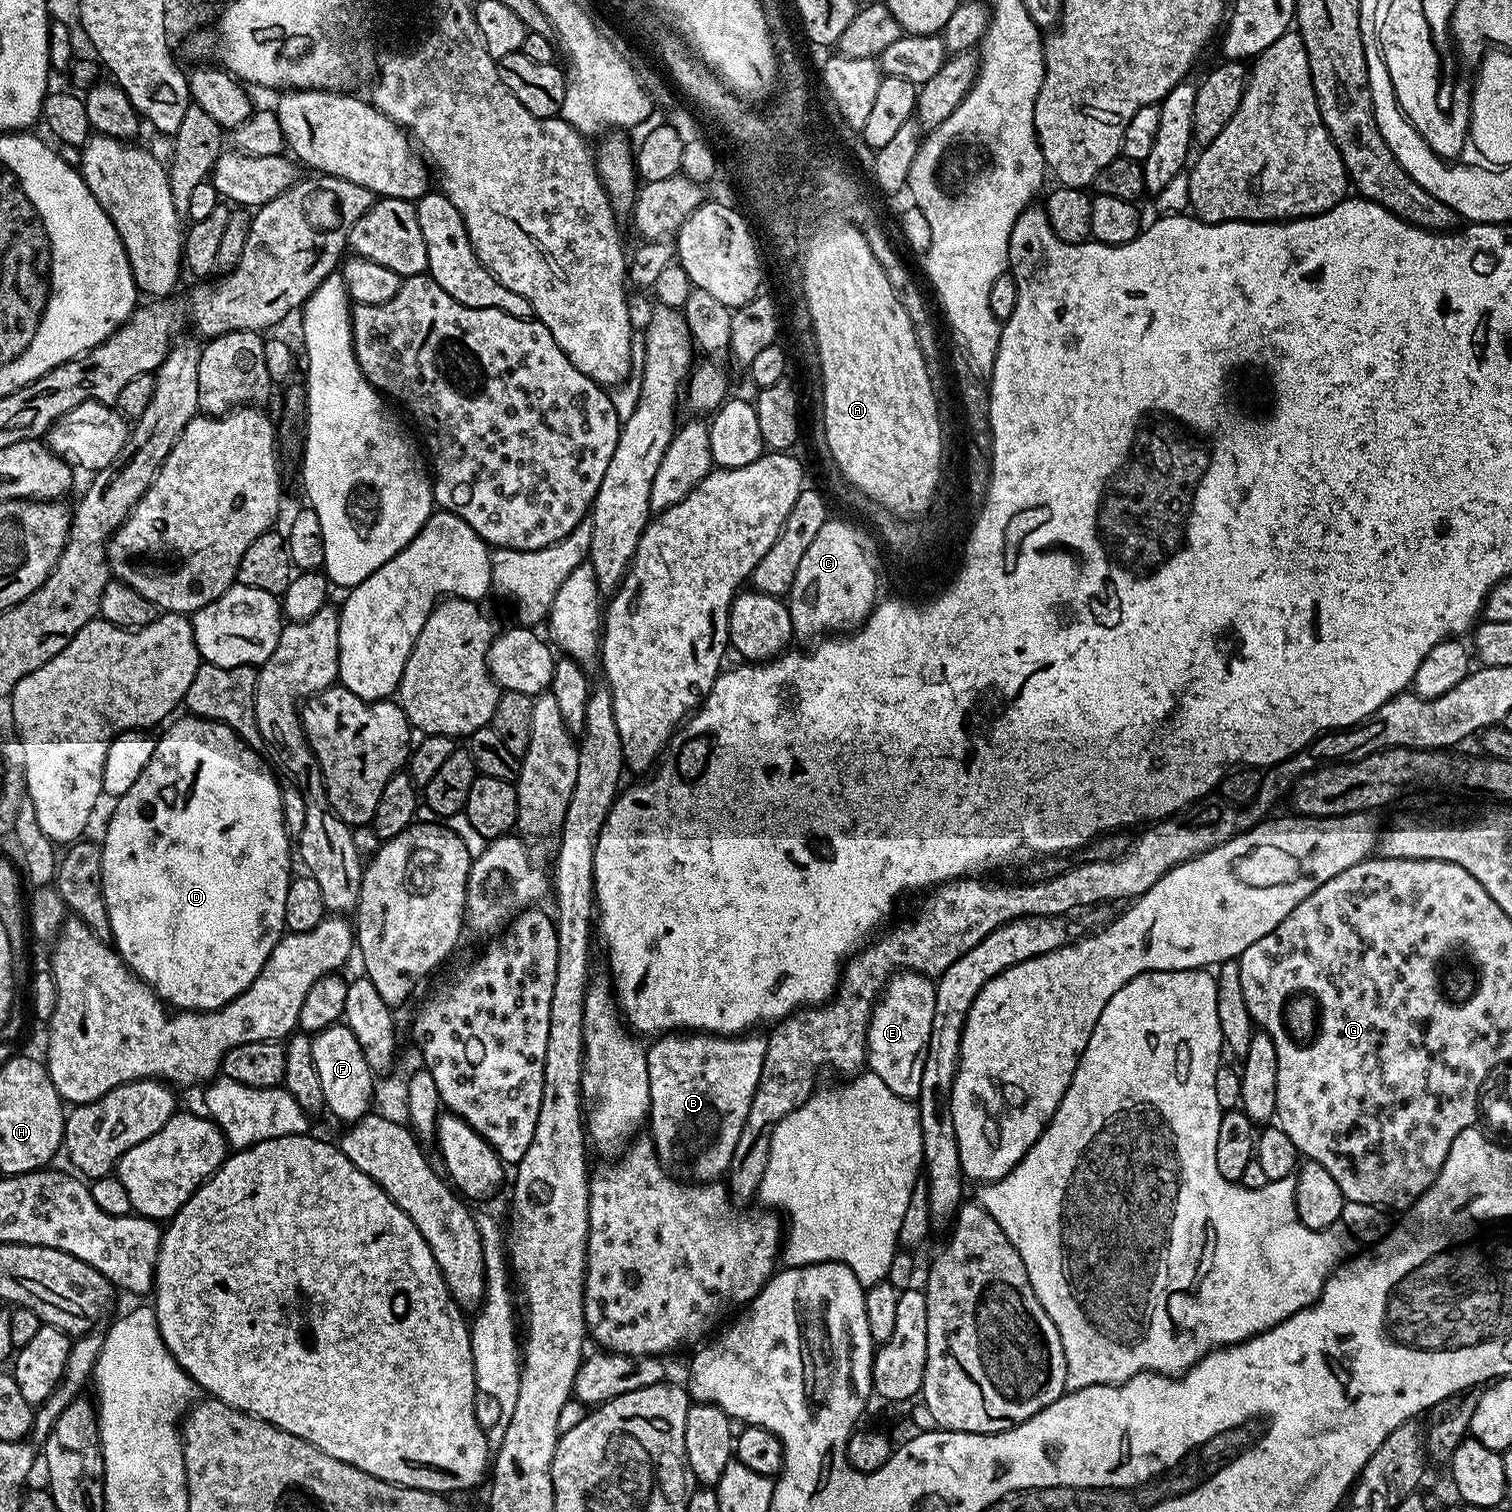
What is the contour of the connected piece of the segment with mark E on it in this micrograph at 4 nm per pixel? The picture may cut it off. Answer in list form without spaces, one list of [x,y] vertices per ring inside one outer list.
[[[907,970],[897,971],[873,1003],[872,1016],[868,1019],[867,1067],[874,1074],[878,1074],[878,1078],[882,1078],[882,1082],[886,1082],[886,1086],[890,1086],[890,1090],[894,1090],[894,1094],[911,1101],[916,1099],[918,1086],[922,1086],[922,1066],[926,1066],[930,1025],[934,1022],[935,993],[935,983],[929,977]]]

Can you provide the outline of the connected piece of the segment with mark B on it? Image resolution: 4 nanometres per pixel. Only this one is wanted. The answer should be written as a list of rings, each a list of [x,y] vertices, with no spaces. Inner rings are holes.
[[[664,1034],[651,1045],[647,1045],[648,1073],[650,1074],[650,1102],[648,1103],[647,1123],[652,1123],[650,1139],[656,1148],[660,1163],[672,1173],[673,1177],[683,1178],[688,1182],[716,1182],[727,1173],[734,1158],[734,1146],[738,1146],[738,1134],[742,1134],[746,1114],[750,1114],[750,1102],[758,1090],[758,1078],[762,1078],[762,1062],[766,1058],[767,1039],[763,1035],[741,1034],[738,1036],[713,1036],[711,1034]]]

